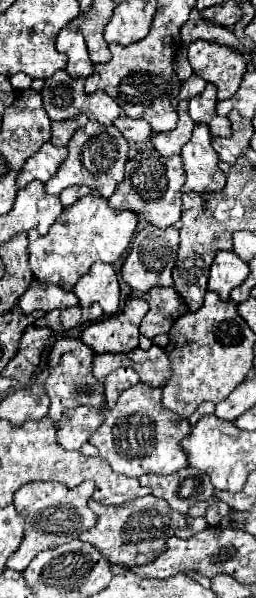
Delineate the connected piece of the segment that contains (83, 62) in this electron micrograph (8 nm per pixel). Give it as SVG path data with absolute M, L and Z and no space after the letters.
M67 25L67 27L63 27L59 31L59 35L57 35L57 51L67 55L67 73L73 79L87 77L87 75L93 73L93 61L89 59L85 39L75 27Z

